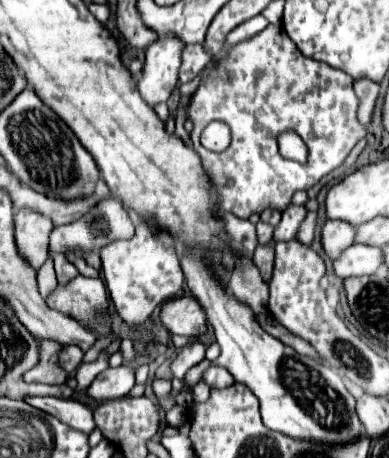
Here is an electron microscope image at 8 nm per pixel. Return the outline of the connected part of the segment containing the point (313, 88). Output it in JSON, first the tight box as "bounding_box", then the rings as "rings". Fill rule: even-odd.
{"bounding_box":[188,24,366,218],"rings":[[[270,24],[252,38],[230,46],[228,56],[222,60],[212,60],[206,66],[206,72],[208,76],[200,80],[188,106],[188,118],[194,122],[190,138],[194,150],[202,158],[204,168],[218,188],[220,208],[236,214],[238,218],[250,218],[250,214],[260,214],[264,208],[284,210],[296,190],[308,190],[320,182],[320,178],[338,168],[356,142],[366,136],[364,126],[356,120],[358,100],[352,88],[354,80],[346,72],[302,56],[280,26]],[[212,120],[220,120],[230,126],[232,142],[224,152],[210,152],[200,144],[200,134]],[[288,130],[296,132],[308,146],[308,162],[304,166],[282,158],[278,152],[278,136]]]}

